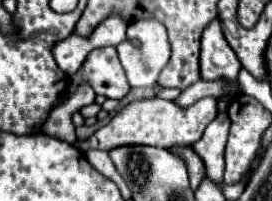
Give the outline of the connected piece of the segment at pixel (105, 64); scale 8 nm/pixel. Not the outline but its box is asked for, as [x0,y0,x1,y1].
[67,48,129,100]

